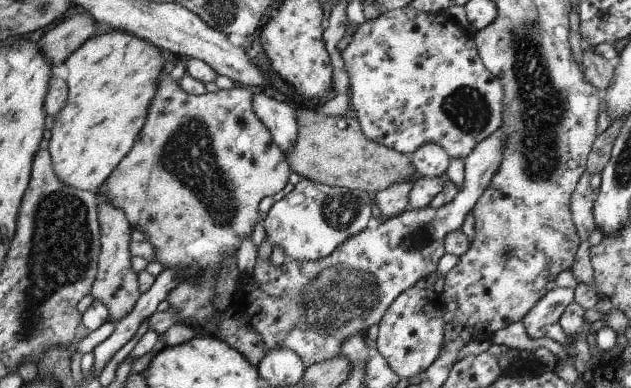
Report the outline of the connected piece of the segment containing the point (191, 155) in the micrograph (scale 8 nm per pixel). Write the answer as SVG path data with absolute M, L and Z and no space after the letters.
M163 68L150 102L145 126L138 134L133 148L99 191L109 198L110 203L123 210L131 226L135 226L147 236L147 240L156 250L153 260L158 260L165 268L173 267L176 271L184 271L187 267L198 270L198 274L192 277L191 281L183 280L173 292L169 291L166 299L171 308L165 312L155 310L148 318L148 328L160 335L177 322L201 326L215 313L219 313L218 330L213 336L238 350L257 368L267 352L259 333L255 332L245 314L232 310L223 313L213 307L213 290L223 258L236 253L243 239L253 232L259 220L258 206L261 199L276 195L286 188L293 172L285 153L273 140L269 129L253 112L252 94L252 88L236 84L229 90L192 95L173 80L169 69Z

